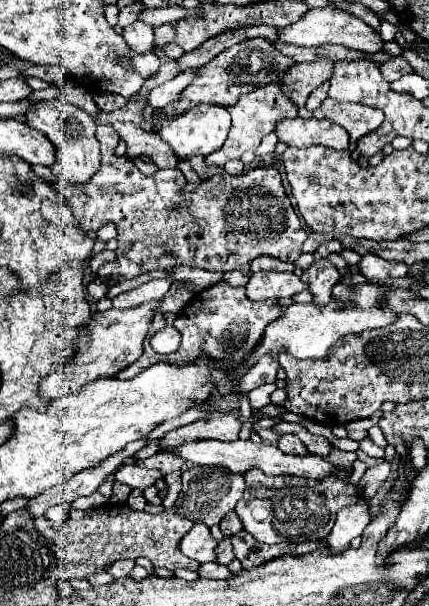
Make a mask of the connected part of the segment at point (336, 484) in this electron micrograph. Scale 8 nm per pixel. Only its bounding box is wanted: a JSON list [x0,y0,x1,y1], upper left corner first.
[235,445,359,543]

